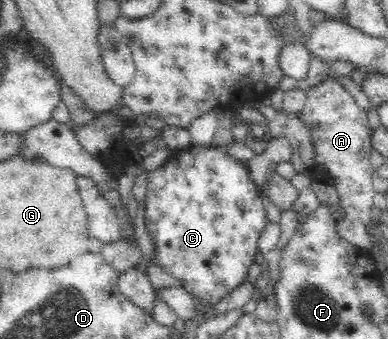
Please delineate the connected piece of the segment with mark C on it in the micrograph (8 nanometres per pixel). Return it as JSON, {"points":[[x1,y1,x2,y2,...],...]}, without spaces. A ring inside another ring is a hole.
{"points":[[191,144,185,149,170,151,168,159,147,174,144,198,144,224,156,236,156,259,162,270,182,281,197,301,214,306,247,280,247,270,257,254,260,234,267,222,261,201,261,188,255,185,244,163,217,146]]}

